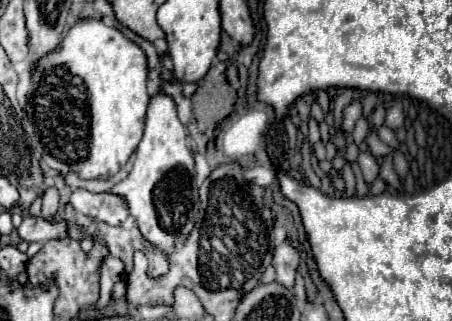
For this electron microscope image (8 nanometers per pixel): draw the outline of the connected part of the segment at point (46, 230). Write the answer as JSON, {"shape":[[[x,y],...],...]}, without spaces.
{"shape":[[[42,215],[38,217],[24,217],[20,229],[18,229],[20,237],[28,243],[38,241],[38,243],[46,243],[50,239],[68,239],[68,223],[66,221],[48,221]]]}

